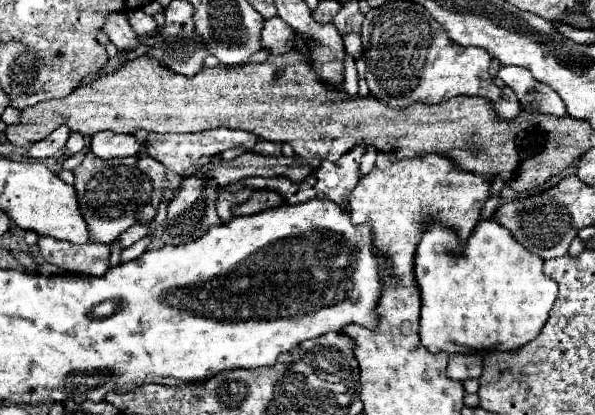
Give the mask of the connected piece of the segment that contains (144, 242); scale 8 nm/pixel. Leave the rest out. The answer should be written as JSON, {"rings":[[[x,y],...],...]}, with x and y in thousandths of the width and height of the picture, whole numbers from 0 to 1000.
{"rings":[[[245,569],[245,573],[232,578],[229,588],[222,588],[218,598],[205,602],[205,612],[202,612],[202,631],[218,631],[218,627],[229,627],[235,612],[242,612],[242,602],[245,602],[245,593],[249,593],[249,588],[252,588],[252,573]]]}

